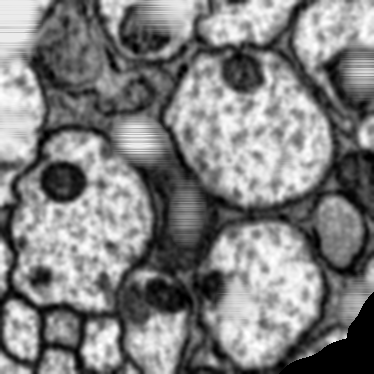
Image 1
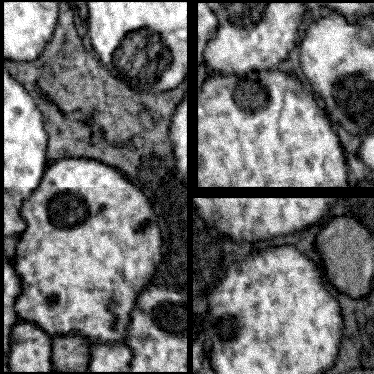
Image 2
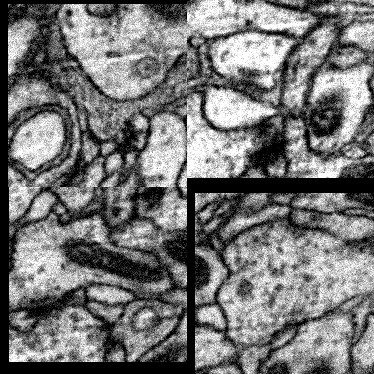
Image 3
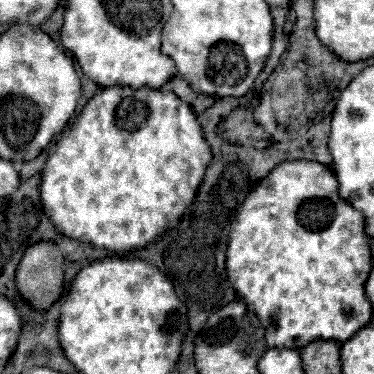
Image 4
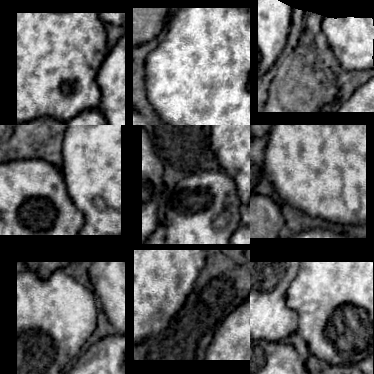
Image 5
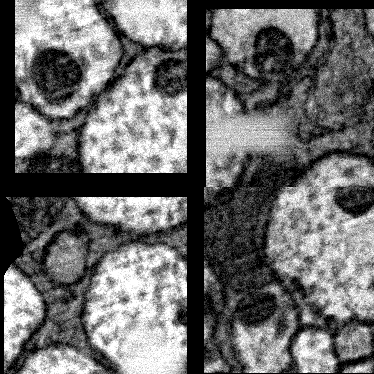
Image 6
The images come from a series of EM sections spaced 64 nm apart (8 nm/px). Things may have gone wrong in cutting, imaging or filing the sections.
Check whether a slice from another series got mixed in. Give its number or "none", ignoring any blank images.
3

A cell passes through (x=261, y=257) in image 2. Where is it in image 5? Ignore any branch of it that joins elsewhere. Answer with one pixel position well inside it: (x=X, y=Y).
(x=212, y=80)

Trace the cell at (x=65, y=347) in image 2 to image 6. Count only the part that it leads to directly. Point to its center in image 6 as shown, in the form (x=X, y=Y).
(x=354, y=342)

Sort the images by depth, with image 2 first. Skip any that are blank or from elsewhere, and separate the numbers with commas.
2, 5, 1, 4, 6

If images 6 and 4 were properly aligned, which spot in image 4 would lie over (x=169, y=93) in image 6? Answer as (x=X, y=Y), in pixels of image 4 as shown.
(x=128, y=130)

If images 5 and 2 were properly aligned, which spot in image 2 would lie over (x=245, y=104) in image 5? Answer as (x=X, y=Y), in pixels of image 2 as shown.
(x=237, y=348)

